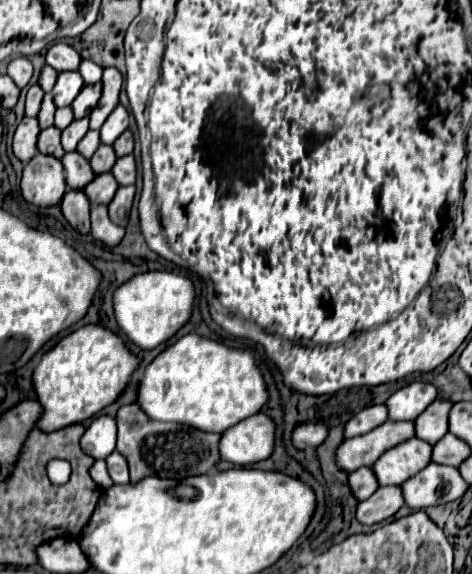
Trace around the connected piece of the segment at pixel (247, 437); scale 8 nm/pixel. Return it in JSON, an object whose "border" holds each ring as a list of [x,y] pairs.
{"border":[[[258,413],[244,423],[222,433],[220,453],[222,459],[236,465],[250,465],[268,459],[274,453],[276,423],[272,417]]]}

